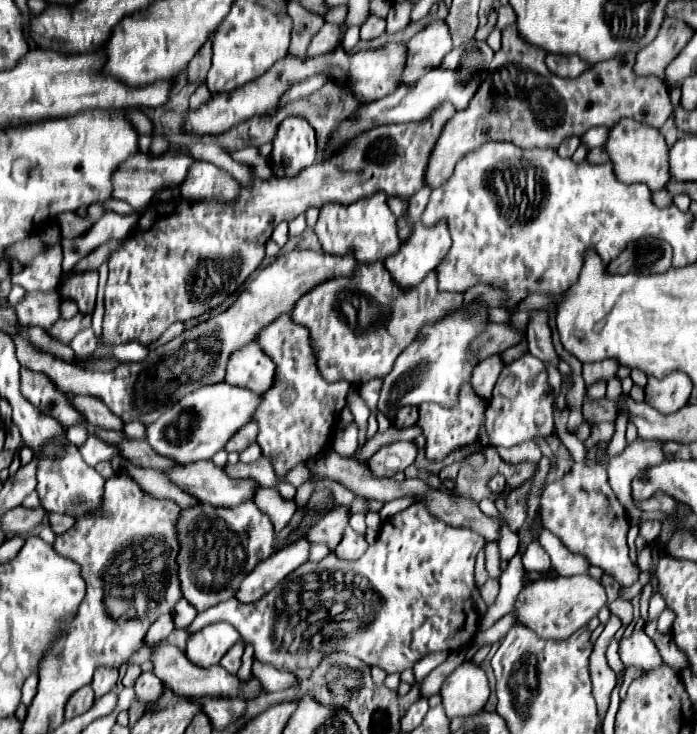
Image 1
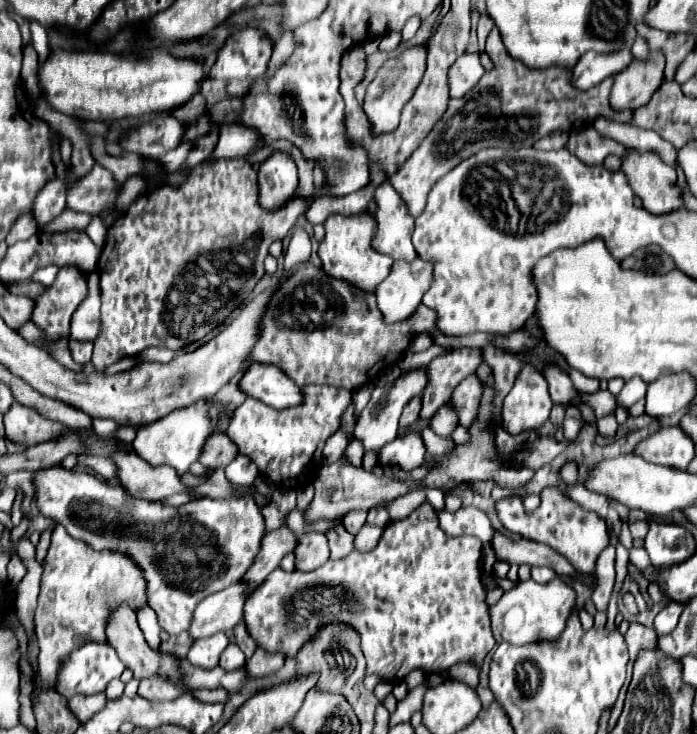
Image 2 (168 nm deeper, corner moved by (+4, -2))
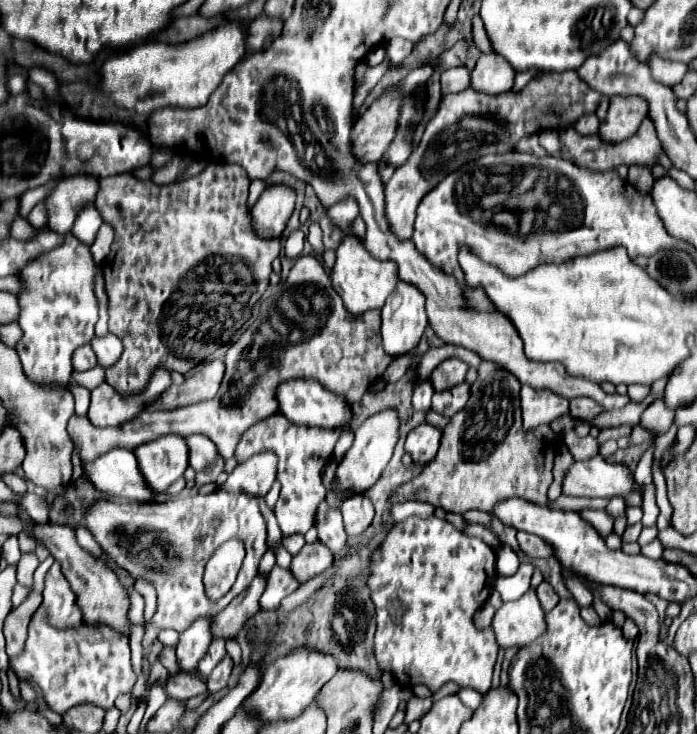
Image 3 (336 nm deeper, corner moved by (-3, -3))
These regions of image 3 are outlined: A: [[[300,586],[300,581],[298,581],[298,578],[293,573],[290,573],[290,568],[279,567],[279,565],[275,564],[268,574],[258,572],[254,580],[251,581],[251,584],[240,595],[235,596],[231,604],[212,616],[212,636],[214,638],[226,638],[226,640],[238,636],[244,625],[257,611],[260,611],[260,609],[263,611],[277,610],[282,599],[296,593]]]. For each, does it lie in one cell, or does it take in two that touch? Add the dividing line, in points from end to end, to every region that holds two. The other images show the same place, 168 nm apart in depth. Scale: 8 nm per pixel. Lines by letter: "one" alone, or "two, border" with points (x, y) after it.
A: two, border (269, 573), (266, 586), (259, 598), (260, 608)

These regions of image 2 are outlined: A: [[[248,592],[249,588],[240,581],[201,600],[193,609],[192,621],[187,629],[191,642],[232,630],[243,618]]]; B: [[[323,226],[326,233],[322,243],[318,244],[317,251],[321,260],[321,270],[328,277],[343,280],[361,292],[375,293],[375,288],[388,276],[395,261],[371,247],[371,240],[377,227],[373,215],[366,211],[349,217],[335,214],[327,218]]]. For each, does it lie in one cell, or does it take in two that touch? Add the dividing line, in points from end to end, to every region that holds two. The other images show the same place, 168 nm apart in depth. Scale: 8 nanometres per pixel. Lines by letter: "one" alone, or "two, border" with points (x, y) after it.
A: one
B: one

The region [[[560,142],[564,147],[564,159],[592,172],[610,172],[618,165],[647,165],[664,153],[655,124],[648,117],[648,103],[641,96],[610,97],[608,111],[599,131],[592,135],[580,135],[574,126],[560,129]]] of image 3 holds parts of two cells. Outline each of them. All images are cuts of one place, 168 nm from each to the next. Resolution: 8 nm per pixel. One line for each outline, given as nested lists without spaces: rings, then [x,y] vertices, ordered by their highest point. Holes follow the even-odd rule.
[[[641,96],[610,97],[608,111],[600,122],[599,135],[609,142],[625,141],[648,117],[648,103]]]
[[[645,117],[639,126],[639,129],[631,138],[625,141],[609,142],[605,141],[599,132],[592,135],[580,135],[575,131],[574,126],[567,129],[560,129],[560,142],[564,147],[564,159],[572,161],[572,164],[580,168],[586,168],[592,172],[610,172],[616,170],[618,165],[647,165],[655,161],[659,155],[664,153],[659,137],[656,136],[655,124],[652,124],[650,117]]]

